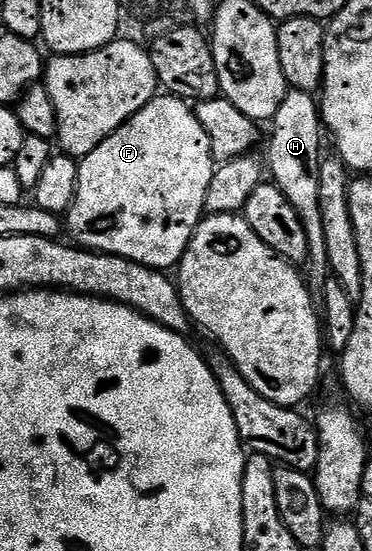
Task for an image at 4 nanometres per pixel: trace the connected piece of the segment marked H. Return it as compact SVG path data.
M298 89L289 90L284 99L284 103L280 105L280 110L274 116L274 120L270 123L272 133L268 143L268 159L266 158L266 165L273 184L277 185L286 199L288 199L291 207L297 214L300 215L302 224L304 224L305 235L308 236L309 255L305 259L302 266L303 277L306 281L306 286L309 293L314 297L312 301L312 309L316 313L319 321L324 321L329 318L330 302L324 296L326 290L330 285L330 264L328 263L328 251L325 246L325 236L323 227L323 215L320 213L320 165L322 158L322 137L324 141L324 133L321 124L321 112L319 104L315 96L310 93L301 92Z

